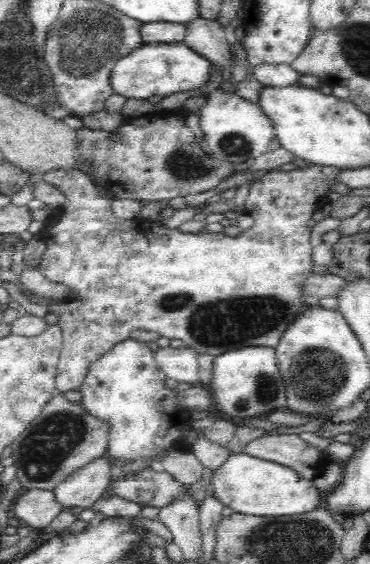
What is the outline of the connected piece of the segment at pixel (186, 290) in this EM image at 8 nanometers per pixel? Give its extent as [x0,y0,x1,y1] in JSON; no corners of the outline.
[39,165,339,395]

